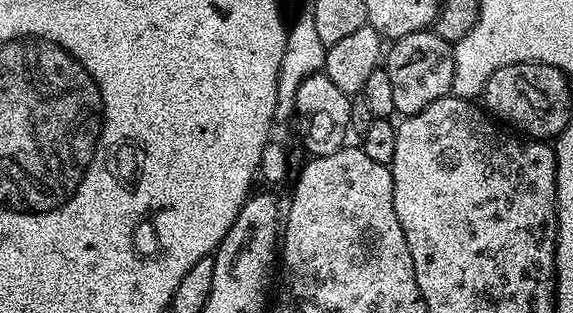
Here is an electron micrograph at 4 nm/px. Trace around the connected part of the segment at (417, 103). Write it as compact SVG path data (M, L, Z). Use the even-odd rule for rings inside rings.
M435 30L415 31L395 40L386 51L386 70L390 73L394 92L394 109L401 116L413 115L426 105L443 99L452 90L454 81L453 44L436 35Z

